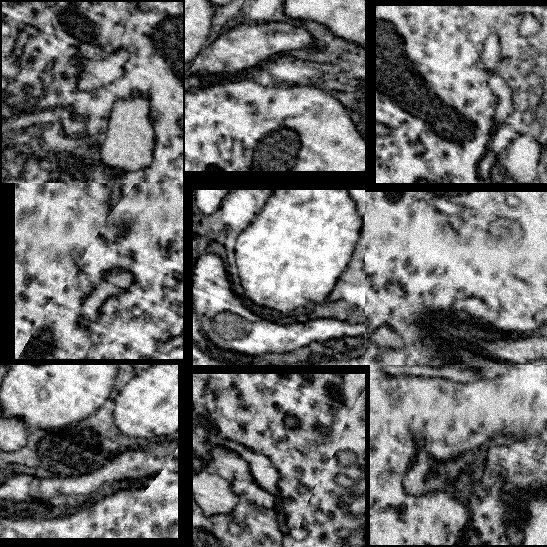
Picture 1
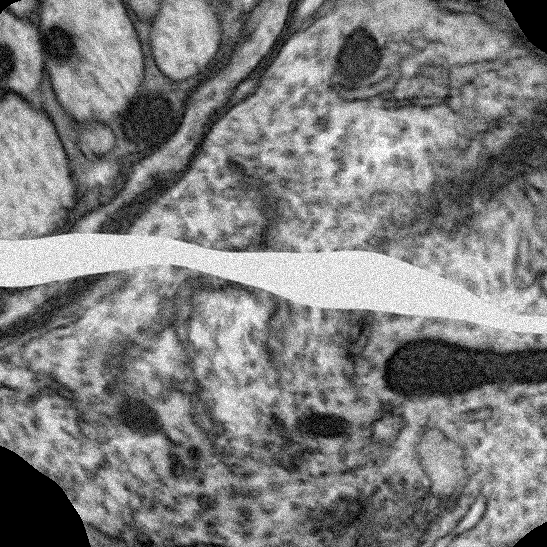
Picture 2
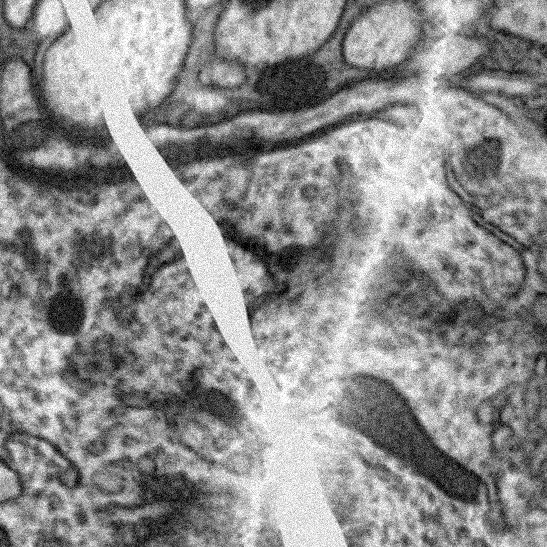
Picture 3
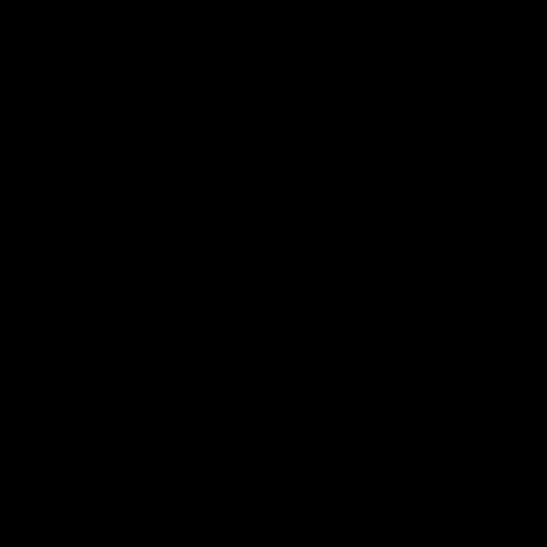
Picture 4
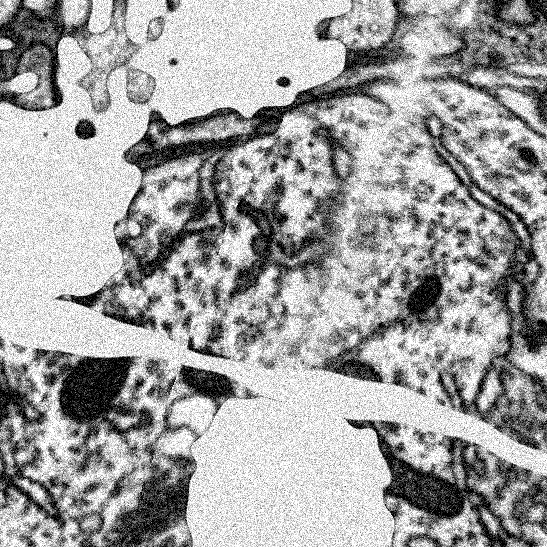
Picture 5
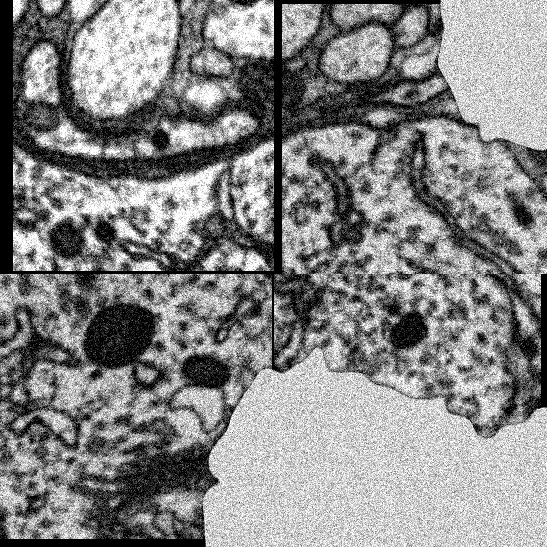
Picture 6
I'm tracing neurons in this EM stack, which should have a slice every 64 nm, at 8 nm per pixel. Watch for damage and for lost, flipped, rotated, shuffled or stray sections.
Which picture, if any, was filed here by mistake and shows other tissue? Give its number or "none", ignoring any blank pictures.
none

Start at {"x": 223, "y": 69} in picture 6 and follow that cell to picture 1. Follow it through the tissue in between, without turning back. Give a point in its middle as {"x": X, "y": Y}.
{"x": 7, "y": 434}

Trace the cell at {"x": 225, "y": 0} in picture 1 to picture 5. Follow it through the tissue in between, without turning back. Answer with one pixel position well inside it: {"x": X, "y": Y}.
{"x": 414, "y": 0}

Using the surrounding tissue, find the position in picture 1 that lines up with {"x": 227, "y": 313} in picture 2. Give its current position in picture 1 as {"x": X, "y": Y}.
{"x": 50, "y": 274}

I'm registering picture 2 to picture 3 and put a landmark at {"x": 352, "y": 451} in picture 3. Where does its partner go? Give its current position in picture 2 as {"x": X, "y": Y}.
{"x": 436, "y": 419}

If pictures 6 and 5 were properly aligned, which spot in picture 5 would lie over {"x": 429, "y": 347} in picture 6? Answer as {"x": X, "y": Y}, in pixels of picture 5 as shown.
{"x": 443, "y": 304}

